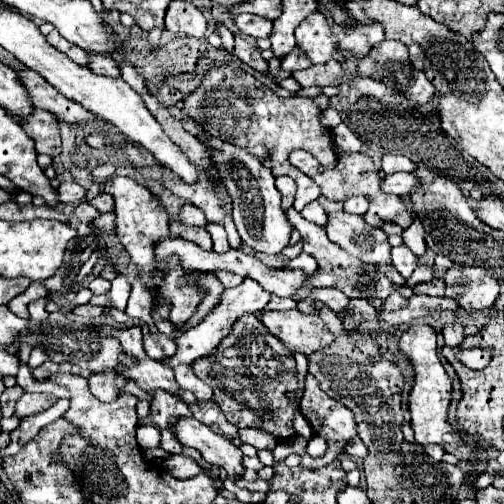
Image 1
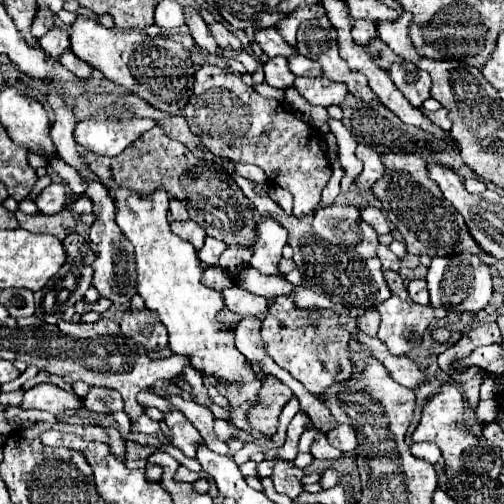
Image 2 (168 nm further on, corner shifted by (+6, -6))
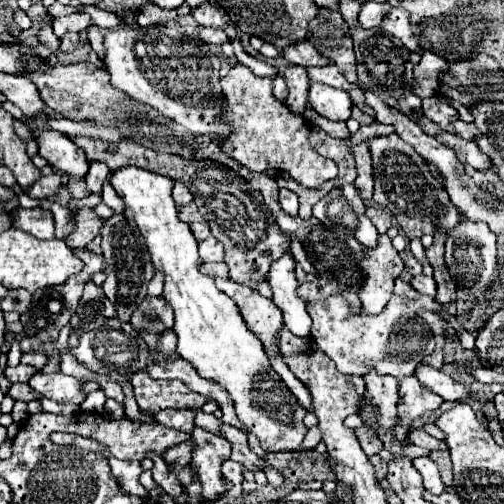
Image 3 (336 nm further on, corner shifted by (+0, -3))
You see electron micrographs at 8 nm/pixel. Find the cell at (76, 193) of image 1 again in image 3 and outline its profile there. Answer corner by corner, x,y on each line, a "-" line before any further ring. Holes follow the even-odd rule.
52,173
52,175
40,177
36,183
32,183
26,189
26,195
32,199
46,199
46,197
56,195
58,189
60,189
60,177
56,173

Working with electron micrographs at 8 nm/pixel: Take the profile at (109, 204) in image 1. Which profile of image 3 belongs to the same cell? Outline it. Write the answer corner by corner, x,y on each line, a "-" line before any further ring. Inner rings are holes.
100,161
90,163
90,173
86,177
86,185
88,185
90,193
100,193
108,175
110,175
110,169
106,163
100,163

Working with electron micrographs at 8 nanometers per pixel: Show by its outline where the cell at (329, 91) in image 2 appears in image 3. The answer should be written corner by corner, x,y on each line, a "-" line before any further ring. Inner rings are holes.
322,83
310,85
310,105
312,109
330,121
348,121
352,113
350,97
342,89
332,89

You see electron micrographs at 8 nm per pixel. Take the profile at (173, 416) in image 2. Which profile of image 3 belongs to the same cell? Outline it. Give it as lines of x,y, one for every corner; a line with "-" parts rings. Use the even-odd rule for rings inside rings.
200,427
192,431
192,439
196,441
192,463
196,469
196,479
202,485
200,495
204,501
218,501
228,491
220,467
226,459
230,459
232,447
224,437

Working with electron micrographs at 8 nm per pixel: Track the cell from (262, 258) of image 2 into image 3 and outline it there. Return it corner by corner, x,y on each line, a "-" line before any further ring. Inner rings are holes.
284,255
282,259
272,263
268,273
268,283
274,291
272,301
284,313
284,325
296,337
302,337
302,339
310,337
312,319
306,311
306,303
296,293
298,281
294,277
294,259
290,255

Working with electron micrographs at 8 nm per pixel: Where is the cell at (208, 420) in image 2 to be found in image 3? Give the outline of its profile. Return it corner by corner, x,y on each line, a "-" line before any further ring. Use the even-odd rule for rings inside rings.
222,425
222,435
232,443
232,459
242,463
246,469
250,471
264,471
268,467
268,461
258,457
250,445
248,445
248,437
244,431
236,429
236,427
230,427
230,425

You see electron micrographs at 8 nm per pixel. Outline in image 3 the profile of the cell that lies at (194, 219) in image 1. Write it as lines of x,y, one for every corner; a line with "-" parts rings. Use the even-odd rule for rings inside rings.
178,181
174,185
174,201
176,201
176,205
186,205
186,203
192,201
192,193
182,181

